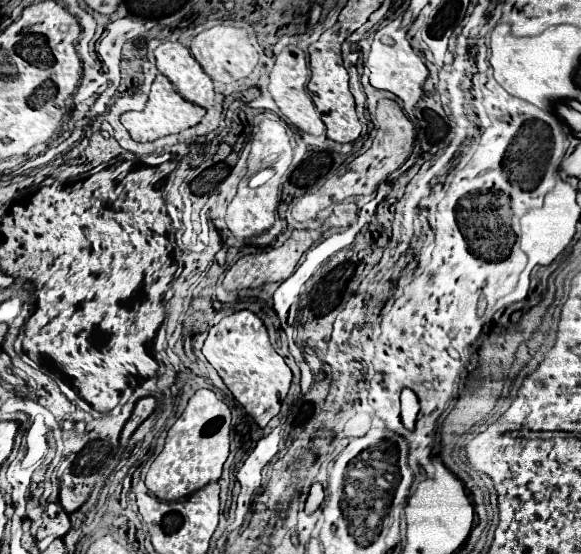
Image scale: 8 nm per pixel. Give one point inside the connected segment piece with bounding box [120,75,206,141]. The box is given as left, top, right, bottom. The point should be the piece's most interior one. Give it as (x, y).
(166, 112)

